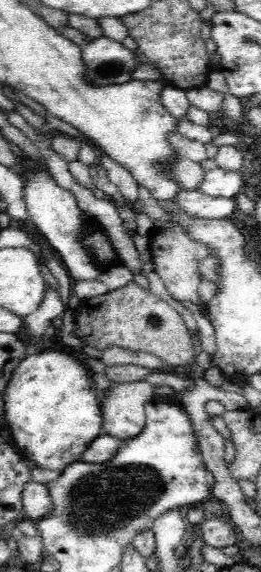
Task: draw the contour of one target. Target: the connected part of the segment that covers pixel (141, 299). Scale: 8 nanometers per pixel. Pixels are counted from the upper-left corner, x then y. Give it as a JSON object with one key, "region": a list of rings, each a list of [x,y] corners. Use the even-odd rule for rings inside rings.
{"region":[[[134,281],[108,294],[80,302],[76,308],[72,334],[74,338],[101,351],[108,346],[119,346],[156,355],[168,365],[168,369],[193,364],[199,351],[193,332],[188,330],[182,316],[168,303],[149,290],[140,288]]]}

